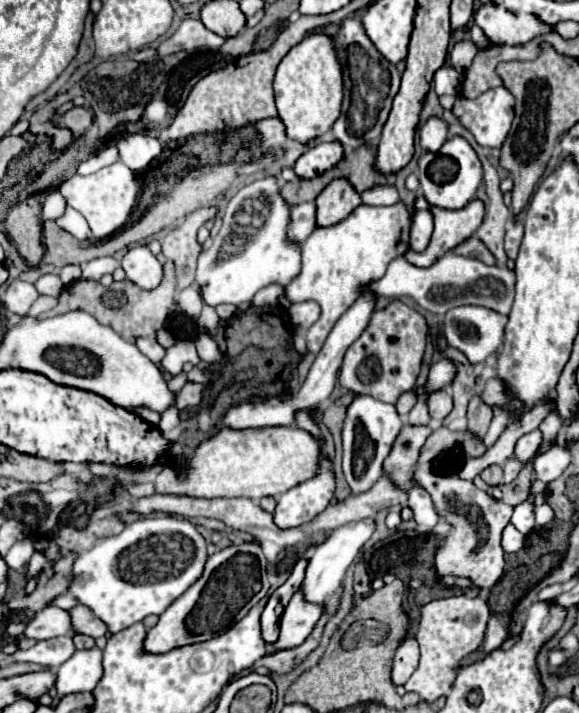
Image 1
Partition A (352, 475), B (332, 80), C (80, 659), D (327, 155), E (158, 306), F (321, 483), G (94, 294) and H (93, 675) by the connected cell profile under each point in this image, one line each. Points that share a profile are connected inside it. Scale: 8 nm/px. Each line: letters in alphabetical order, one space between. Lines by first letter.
A
B
C H
D
E G
F

